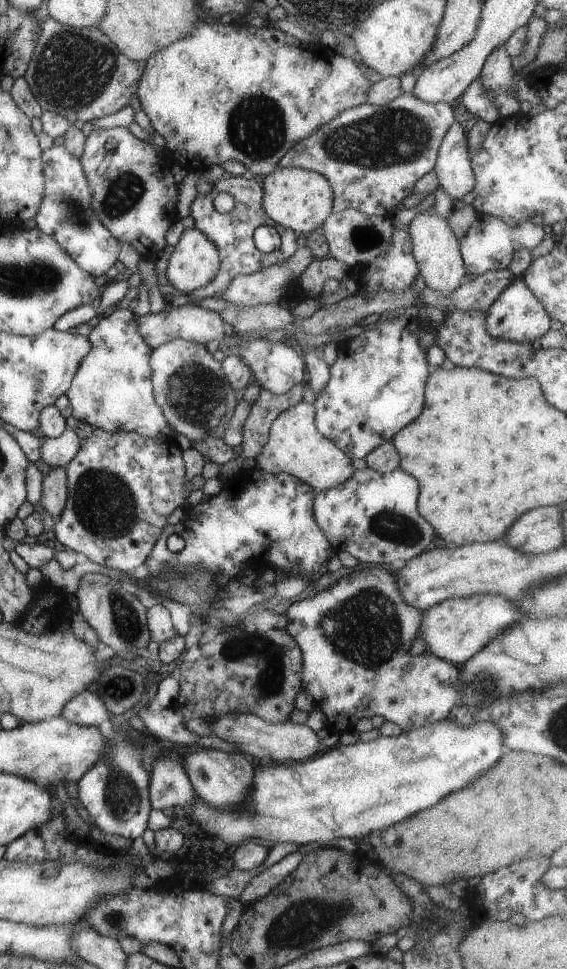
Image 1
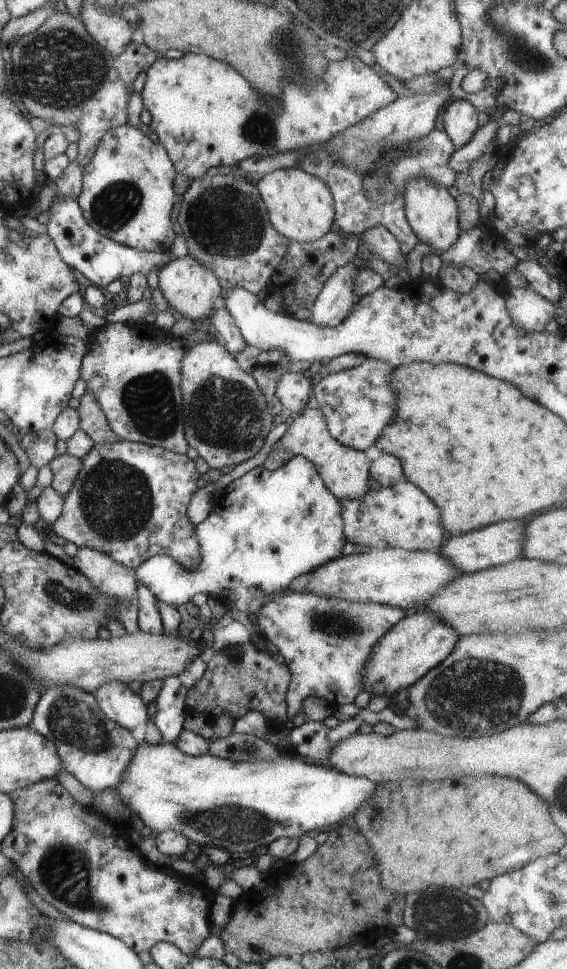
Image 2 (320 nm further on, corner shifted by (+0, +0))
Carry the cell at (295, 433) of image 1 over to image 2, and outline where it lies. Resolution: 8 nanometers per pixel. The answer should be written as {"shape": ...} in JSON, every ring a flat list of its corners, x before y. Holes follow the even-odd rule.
{"shape":[[319,407,305,408,292,419,288,420,288,428,284,434,271,447,262,465,272,471,283,466,291,457,304,456,315,467,320,479,325,483,325,488,341,499,356,499,363,496,369,480,370,461,363,451,338,443,327,430,324,416]]}

